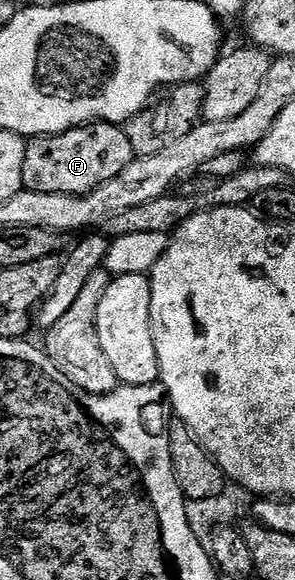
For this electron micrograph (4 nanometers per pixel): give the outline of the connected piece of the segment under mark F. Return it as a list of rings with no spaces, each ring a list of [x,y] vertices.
[[[86,123],[60,135],[32,137],[27,140],[22,166],[23,190],[85,195],[98,189],[98,185],[106,185],[110,177],[118,177],[133,158],[127,130],[115,123]]]

